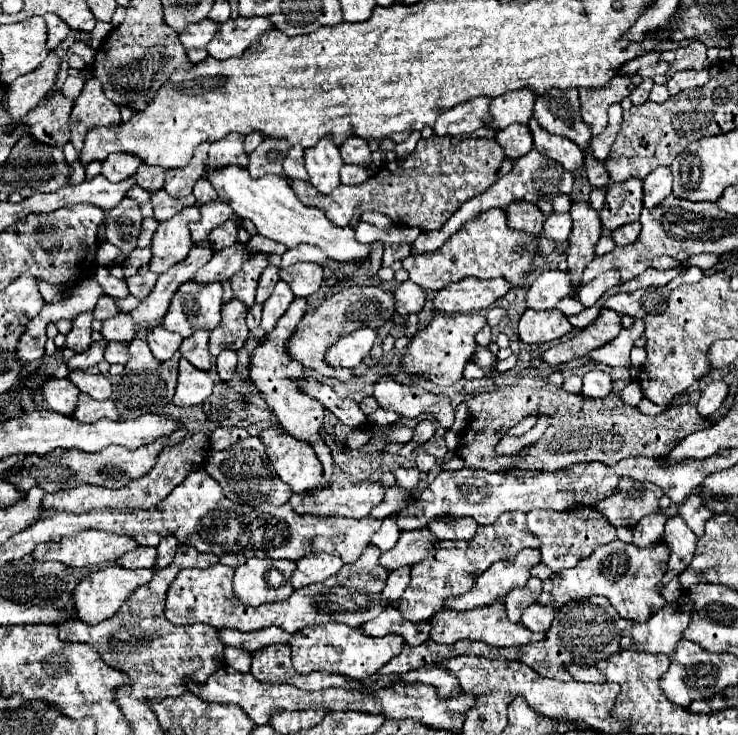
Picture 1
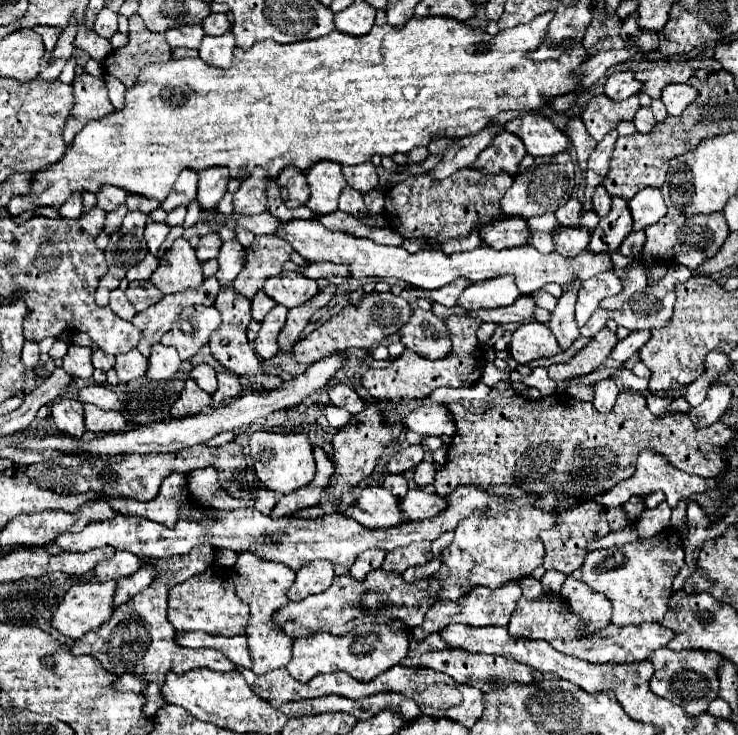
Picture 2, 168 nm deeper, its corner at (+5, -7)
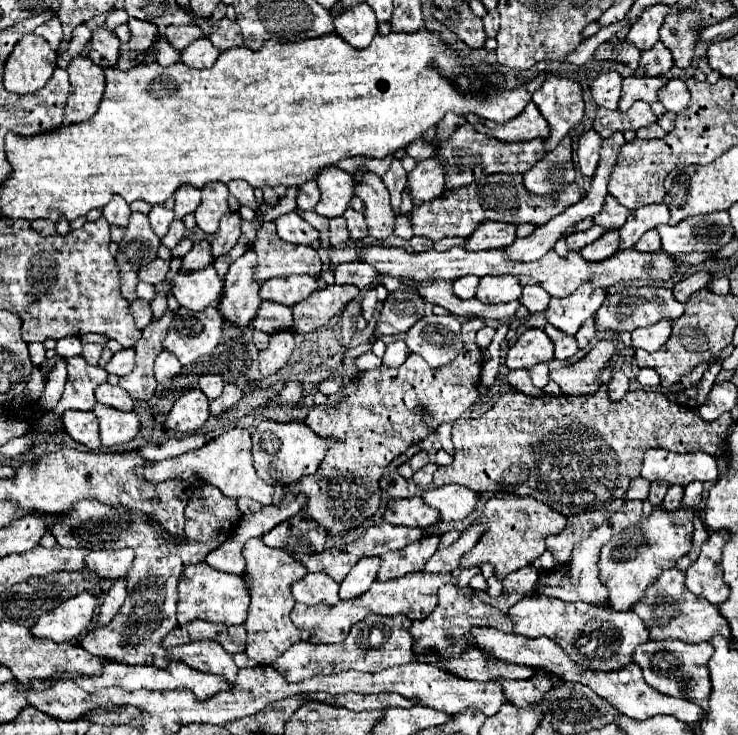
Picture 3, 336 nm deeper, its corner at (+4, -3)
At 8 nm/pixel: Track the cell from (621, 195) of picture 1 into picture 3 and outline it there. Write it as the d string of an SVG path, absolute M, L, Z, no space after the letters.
M608 231L606 235L602 235L598 241L586 245L586 249L580 251L580 255L586 261L604 261L610 255L614 255L618 251L618 231Z

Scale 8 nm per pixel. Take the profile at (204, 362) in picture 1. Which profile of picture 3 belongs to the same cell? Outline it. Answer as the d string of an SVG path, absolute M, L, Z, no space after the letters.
M202 375L198 387L200 387L200 391L212 401L212 399L216 399L216 397L222 395L224 381L222 381L222 377L218 377L218 375Z

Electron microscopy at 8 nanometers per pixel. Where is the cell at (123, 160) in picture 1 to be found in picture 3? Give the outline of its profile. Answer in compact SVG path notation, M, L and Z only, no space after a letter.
M114 197L106 209L102 209L102 217L110 223L110 225L118 225L118 227L126 227L128 225L128 217L130 217L130 207L126 201L122 201L122 197Z

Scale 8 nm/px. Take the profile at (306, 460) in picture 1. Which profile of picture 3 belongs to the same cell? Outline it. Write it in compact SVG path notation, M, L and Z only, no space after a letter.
M262 421L256 431L252 433L252 455L254 455L254 469L258 477L270 485L288 485L292 481L298 481L306 475L312 475L326 451L330 449L334 439L324 439L316 435L306 423L302 421L288 421L288 423L276 423L276 421Z

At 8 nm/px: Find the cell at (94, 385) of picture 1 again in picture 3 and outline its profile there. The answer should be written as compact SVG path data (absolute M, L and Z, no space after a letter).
M110 383L98 385L96 399L98 399L98 403L114 407L114 409L120 409L120 411L134 411L132 397L120 385L110 385Z

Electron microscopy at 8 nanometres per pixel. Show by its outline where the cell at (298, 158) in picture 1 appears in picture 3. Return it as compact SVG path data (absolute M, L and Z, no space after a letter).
M308 181L306 185L302 185L302 187L300 187L298 199L296 199L298 209L312 211L312 209L314 209L314 205L318 203L318 197L320 197L320 193L318 193L318 185L316 185L316 181Z

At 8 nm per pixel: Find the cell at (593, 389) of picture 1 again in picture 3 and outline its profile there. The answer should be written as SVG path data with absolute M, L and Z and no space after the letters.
M622 371L614 373L612 379L610 379L610 383L608 383L608 395L610 395L610 399L612 401L622 399L628 393L628 387L630 387L630 379Z

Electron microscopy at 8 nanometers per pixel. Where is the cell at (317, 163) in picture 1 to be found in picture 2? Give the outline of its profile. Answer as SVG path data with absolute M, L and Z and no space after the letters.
M317 161L317 165L313 165L313 169L309 169L305 175L311 187L307 207L319 215L333 213L337 209L339 193L345 187L341 165L333 165L331 161Z

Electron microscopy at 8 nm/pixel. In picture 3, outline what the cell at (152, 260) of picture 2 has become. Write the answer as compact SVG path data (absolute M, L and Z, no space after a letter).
M154 259L152 263L148 263L142 271L140 271L140 281L146 281L146 283L152 283L152 285L158 285L166 279L166 273L170 271L170 261L164 261L164 259Z

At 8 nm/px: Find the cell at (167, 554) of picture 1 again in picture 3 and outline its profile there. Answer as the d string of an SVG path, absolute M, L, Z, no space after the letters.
M120 577L120 579L114 583L114 587L110 589L110 593L104 597L102 605L100 605L98 625L108 625L108 623L114 619L114 615L118 613L118 609L122 607L124 599L126 599L126 579Z

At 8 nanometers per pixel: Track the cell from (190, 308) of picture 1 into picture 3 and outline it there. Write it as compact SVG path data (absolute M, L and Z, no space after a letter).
M182 307L172 317L164 349L174 353L182 365L190 365L220 343L222 325L224 319L216 307L208 307L206 311L190 311Z

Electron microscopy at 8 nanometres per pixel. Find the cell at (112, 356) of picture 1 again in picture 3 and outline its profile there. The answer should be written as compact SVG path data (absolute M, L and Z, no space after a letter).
M86 343L84 349L82 349L82 357L84 357L90 365L98 365L100 353L102 353L102 345L94 345L94 343Z

